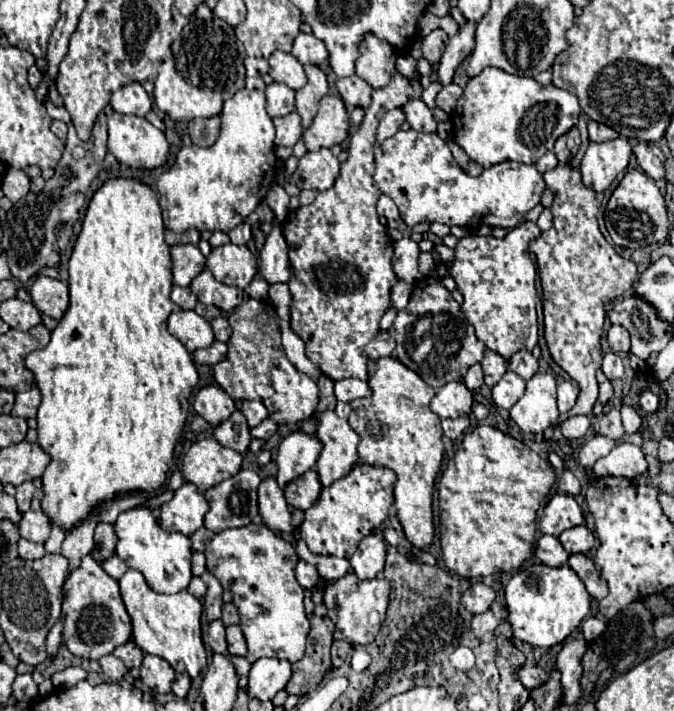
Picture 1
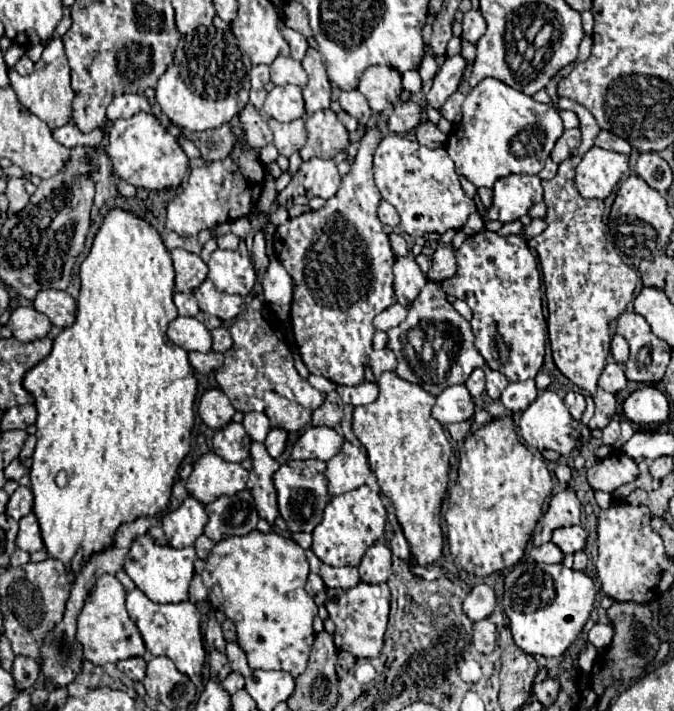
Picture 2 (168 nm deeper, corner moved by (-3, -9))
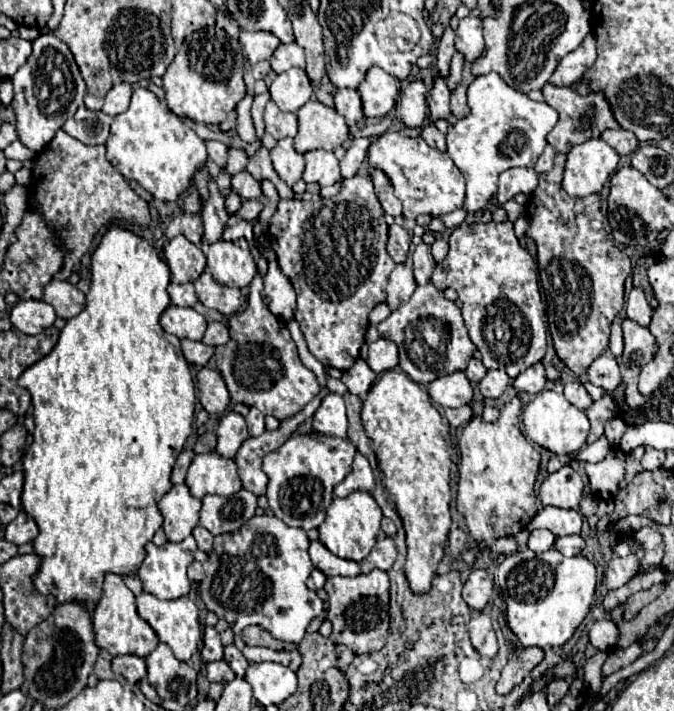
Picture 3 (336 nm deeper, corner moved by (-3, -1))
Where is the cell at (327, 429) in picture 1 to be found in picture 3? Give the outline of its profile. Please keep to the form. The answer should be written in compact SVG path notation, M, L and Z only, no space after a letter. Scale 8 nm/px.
M357 453L351 473L335 487L335 497L345 497L345 495L351 495L353 491L369 491L371 493L373 487L375 487L375 477L369 467L369 461L361 453Z

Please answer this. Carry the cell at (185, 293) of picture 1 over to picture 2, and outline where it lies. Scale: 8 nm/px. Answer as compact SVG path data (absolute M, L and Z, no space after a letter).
M175 293L175 305L179 309L179 315L187 315L187 317L193 317L199 313L199 307L197 307L197 299L193 297L193 293Z

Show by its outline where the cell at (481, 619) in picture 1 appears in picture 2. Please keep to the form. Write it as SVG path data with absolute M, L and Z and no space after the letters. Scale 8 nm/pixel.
M489 619L473 623L473 645L481 653L491 653L495 649L495 625Z

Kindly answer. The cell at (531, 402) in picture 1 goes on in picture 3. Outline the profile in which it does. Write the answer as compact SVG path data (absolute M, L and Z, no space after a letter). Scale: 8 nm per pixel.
M553 389L541 391L525 409L523 409L523 425L527 435L541 445L543 449L555 453L555 455L571 455L579 451L589 435L589 419L583 411L573 407L561 393Z

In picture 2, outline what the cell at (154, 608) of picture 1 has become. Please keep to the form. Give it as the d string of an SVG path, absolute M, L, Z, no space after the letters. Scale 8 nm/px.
M139 589L127 591L127 611L129 617L135 621L139 627L139 633L145 641L145 647L151 655L165 655L169 657L175 667L187 675L199 675L203 665L205 665L205 649L203 649L203 635L201 635L201 613L191 601L183 603L169 603L169 605L159 605L147 599L147 595Z

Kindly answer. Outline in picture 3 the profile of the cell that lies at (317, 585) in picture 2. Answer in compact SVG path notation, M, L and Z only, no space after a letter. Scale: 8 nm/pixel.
M313 569L311 575L309 575L309 579L307 579L307 587L311 591L317 591L317 589L321 589L325 585L325 581L327 581L327 577L319 569Z

